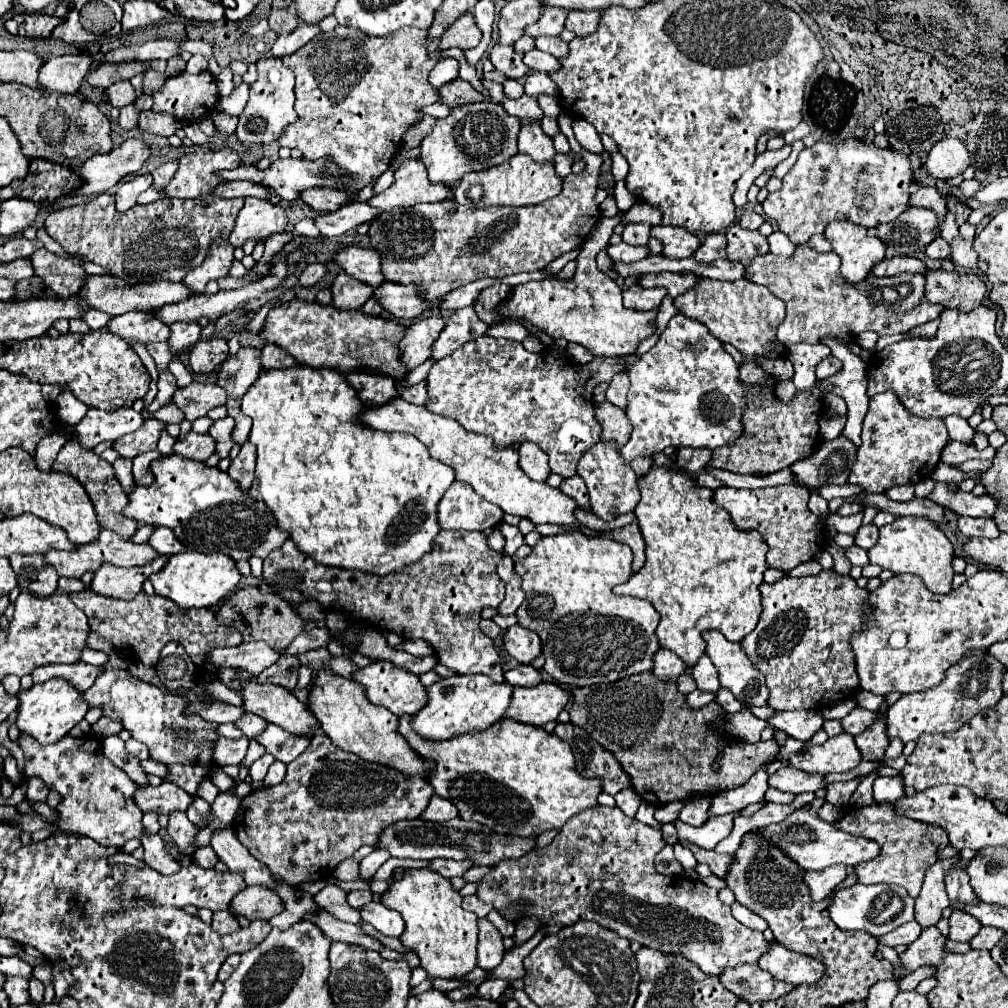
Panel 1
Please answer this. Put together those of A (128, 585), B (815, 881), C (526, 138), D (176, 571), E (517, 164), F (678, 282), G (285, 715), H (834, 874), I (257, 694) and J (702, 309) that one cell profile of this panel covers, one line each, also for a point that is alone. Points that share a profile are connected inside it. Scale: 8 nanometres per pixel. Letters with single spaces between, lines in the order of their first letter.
A
B H
C
D
E
F
G I
J

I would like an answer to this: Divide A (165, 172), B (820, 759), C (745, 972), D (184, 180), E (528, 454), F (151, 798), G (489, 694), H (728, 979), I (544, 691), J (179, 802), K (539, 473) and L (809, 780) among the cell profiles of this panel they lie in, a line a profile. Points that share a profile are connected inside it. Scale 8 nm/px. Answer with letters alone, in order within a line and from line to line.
A
B
C H
D
E K
F J
G
I
L

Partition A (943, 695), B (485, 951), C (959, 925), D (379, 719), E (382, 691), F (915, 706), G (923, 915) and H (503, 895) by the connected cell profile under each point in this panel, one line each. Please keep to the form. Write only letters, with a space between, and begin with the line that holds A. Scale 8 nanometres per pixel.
A F
B
C
D
E
G
H

